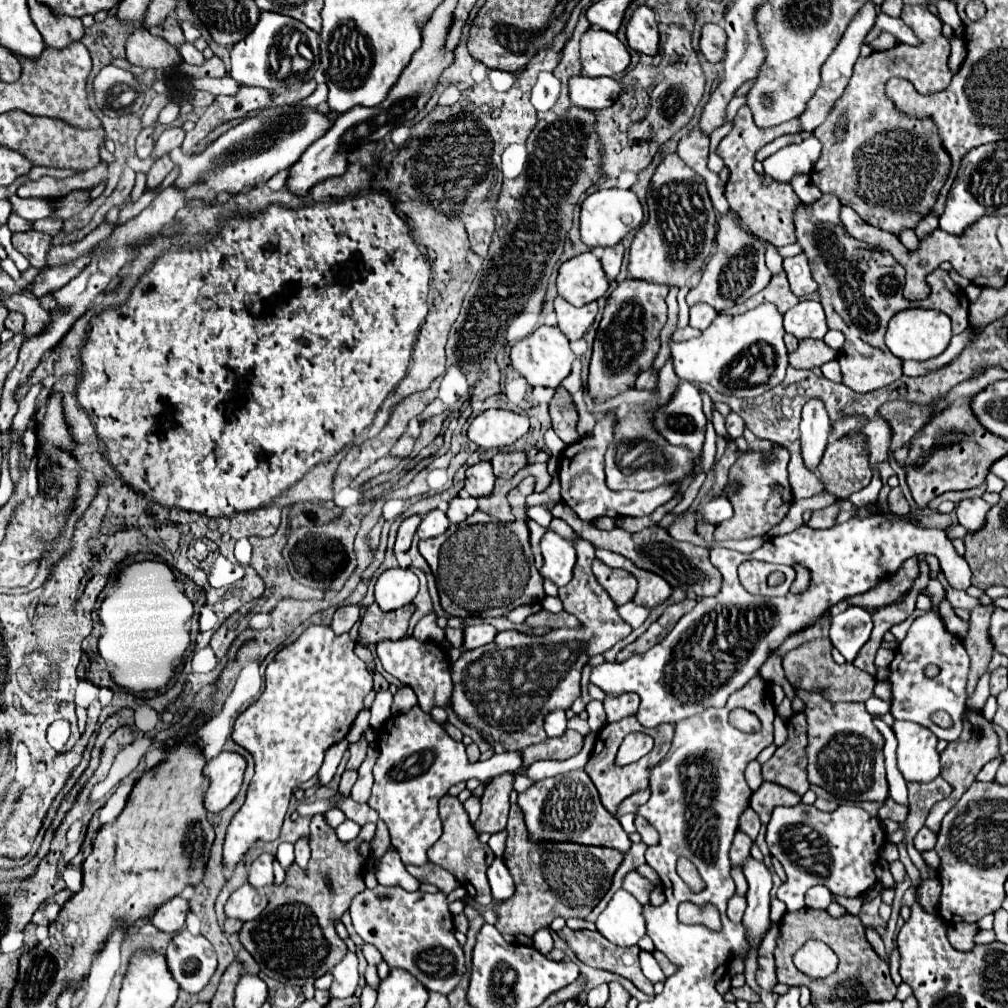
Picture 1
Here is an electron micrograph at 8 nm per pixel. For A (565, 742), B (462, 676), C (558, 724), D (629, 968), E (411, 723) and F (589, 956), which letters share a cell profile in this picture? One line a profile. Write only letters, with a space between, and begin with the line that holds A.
A
B
C
D F
E

